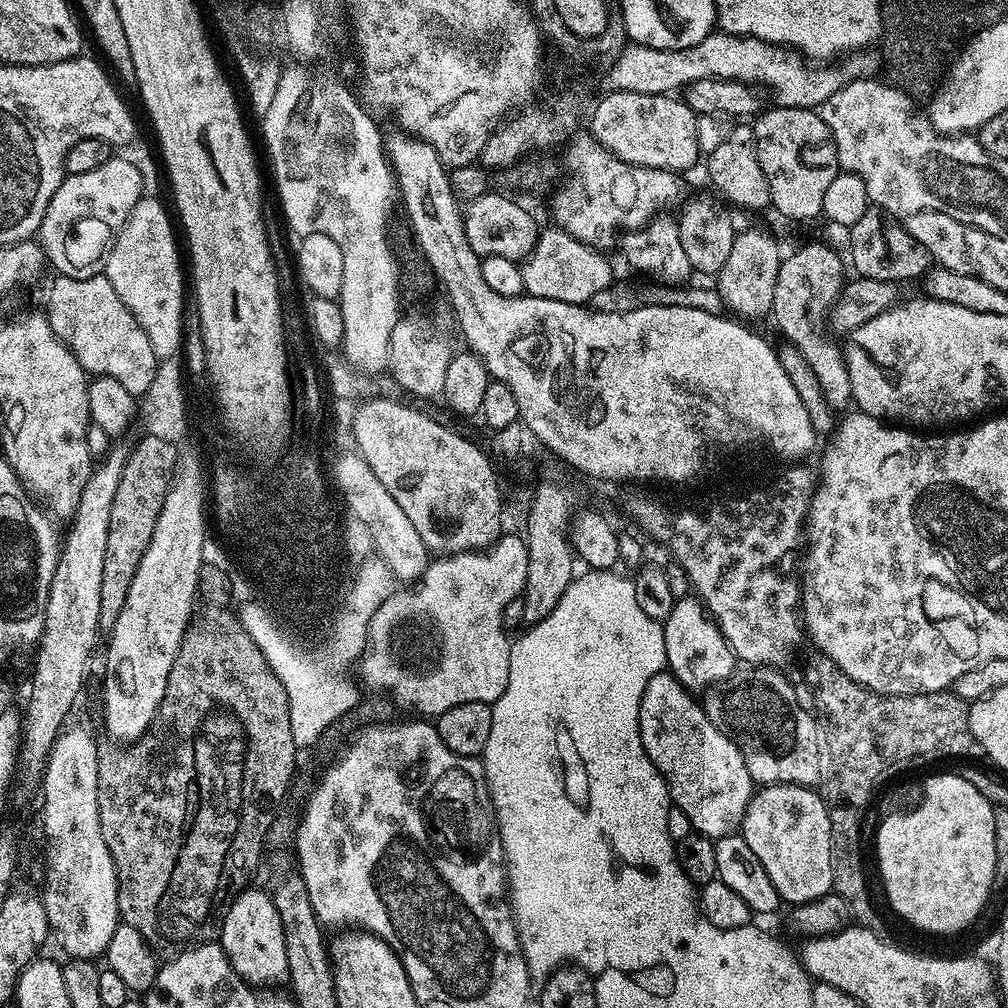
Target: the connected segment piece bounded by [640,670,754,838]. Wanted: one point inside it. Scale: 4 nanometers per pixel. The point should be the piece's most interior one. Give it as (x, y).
(668, 713)

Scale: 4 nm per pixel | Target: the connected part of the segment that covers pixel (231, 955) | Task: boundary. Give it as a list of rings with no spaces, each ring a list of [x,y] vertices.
[[[254,886],[236,896],[223,913],[224,925],[221,928],[218,943],[228,956],[232,968],[247,983],[284,984],[288,979],[286,966],[286,938],[282,938],[282,918],[274,906],[271,895],[259,892]]]

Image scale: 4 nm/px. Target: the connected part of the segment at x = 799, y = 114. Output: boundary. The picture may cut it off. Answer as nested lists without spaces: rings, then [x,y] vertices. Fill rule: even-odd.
[[[768,108],[762,112],[755,117],[756,124],[751,125],[751,130],[758,166],[762,166],[762,174],[766,174],[771,207],[792,220],[819,217],[826,186],[838,171],[832,131],[819,111],[813,109],[811,112],[808,108]]]

